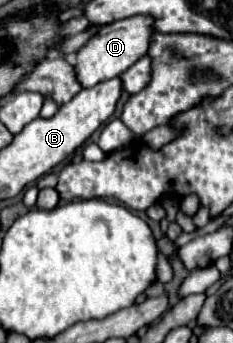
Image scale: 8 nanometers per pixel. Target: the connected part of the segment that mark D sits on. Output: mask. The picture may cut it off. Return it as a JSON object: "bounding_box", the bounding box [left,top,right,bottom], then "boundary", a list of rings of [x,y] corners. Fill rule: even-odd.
{"bounding_box":[75,18,151,88],"boundary":[[[125,18],[119,22],[111,22],[107,26],[101,26],[87,42],[85,46],[79,48],[75,54],[75,78],[81,84],[81,88],[93,88],[99,82],[117,78],[123,70],[133,66],[141,56],[147,54],[149,46],[149,36],[151,36],[151,26],[147,26],[147,18]]]}

